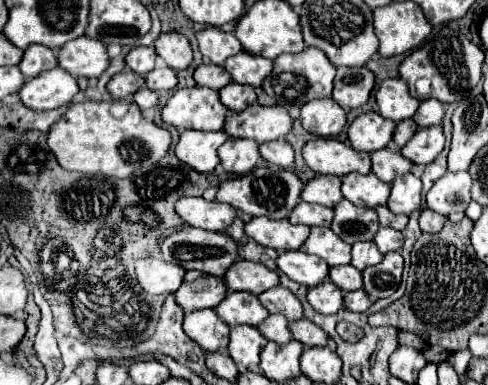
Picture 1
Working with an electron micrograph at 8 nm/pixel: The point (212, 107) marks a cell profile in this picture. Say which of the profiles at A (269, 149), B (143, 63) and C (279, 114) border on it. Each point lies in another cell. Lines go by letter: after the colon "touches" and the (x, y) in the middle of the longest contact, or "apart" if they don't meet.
A: apart
B: apart
C: touches (224, 120)

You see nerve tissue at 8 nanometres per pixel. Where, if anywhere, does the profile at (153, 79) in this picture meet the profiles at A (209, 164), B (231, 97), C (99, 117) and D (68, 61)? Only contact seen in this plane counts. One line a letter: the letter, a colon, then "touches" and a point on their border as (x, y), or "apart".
A: apart
B: apart
C: apart
D: apart

